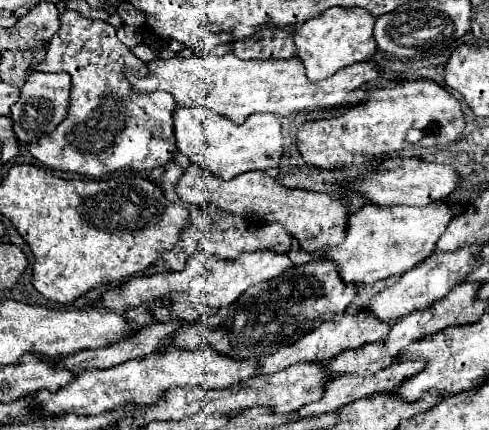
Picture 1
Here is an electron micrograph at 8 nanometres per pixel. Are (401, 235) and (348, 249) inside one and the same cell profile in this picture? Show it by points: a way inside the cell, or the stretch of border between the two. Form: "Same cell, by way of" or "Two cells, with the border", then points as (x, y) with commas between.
Same cell, by way of (374, 225)

